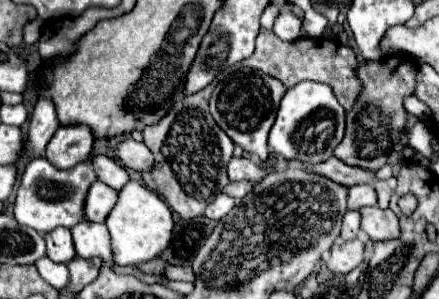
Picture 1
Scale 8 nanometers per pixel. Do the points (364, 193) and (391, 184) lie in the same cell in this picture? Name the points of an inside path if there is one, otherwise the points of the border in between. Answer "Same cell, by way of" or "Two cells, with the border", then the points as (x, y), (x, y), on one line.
Two cells, with the border (372, 184), (373, 188), (375, 188), (375, 190), (377, 191), (377, 205)

